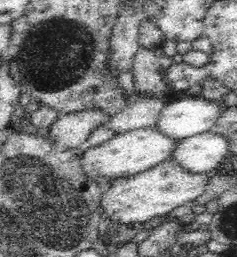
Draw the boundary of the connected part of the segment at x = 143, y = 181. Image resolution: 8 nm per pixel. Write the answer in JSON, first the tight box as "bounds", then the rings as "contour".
{"bounds":[100,159,211,225],"contour":[[[171,159],[143,171],[134,177],[123,178],[112,183],[111,187],[101,195],[100,209],[103,217],[107,217],[117,225],[145,223],[155,217],[171,214],[175,207],[197,200],[204,193],[211,174],[191,174],[177,168]]]}

